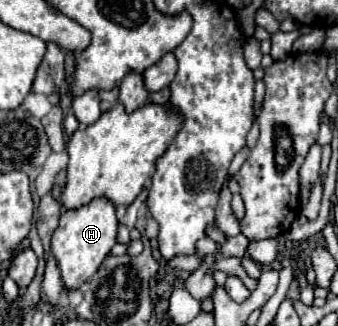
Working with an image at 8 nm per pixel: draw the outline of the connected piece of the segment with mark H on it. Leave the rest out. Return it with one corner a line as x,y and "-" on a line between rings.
98,197
80,209
64,211
60,215
60,225
52,235
52,257
60,267
66,289
80,289
98,271
100,263
116,245
116,229
116,209
112,201
104,197

